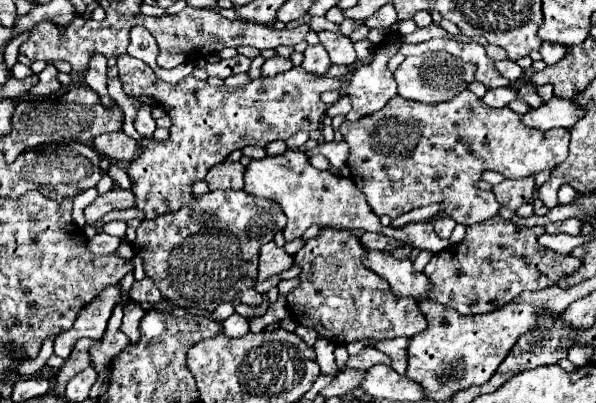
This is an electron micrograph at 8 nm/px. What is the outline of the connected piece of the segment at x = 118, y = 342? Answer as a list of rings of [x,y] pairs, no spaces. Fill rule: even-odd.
[[[128,274],[120,280],[120,302],[116,304],[110,320],[108,320],[108,328],[106,328],[106,334],[100,342],[96,342],[96,348],[92,348],[92,364],[94,368],[100,372],[100,368],[104,368],[106,362],[110,362],[116,354],[120,354],[128,344],[128,336],[120,330],[120,324],[122,324],[122,316],[124,316],[124,308],[128,306],[130,302],[130,288],[132,288],[132,282],[134,282],[134,276]]]

